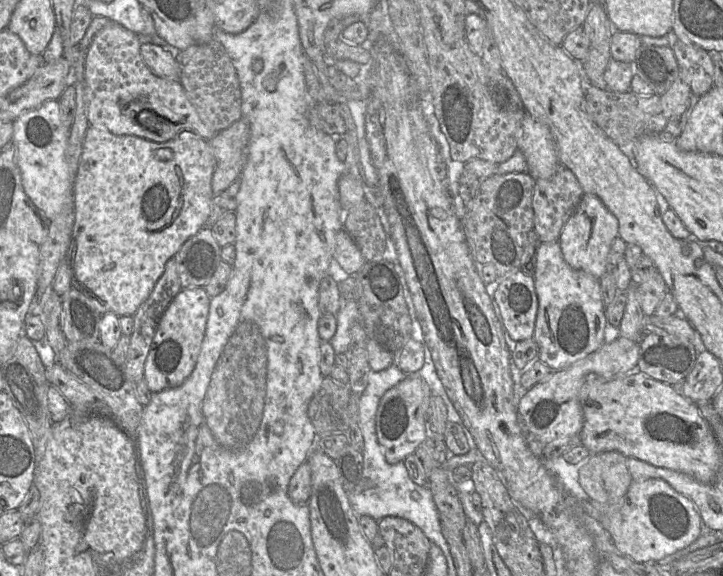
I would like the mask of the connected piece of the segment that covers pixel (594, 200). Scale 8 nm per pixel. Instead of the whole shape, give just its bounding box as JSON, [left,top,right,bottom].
[559,194,618,279]

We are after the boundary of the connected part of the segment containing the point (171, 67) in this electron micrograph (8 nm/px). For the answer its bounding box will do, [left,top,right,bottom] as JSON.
[140,43,180,81]

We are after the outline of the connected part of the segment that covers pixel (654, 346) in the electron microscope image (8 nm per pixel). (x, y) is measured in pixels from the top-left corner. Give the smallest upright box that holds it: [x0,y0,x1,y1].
[639,333,696,386]

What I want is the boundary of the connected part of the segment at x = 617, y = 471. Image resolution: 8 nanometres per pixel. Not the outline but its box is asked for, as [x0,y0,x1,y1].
[579,451,632,506]

